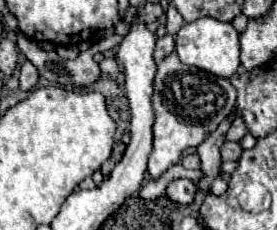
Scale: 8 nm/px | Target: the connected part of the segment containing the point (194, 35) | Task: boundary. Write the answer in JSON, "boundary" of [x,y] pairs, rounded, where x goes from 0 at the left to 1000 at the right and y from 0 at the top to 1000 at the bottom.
{"boundary":[[[718,78],[690,104],[668,104],[632,157],[632,226],[646,261],[675,287],[726,296],[740,313],[783,322],[798,339],[834,339],[870,270],[863,270],[863,148],[827,96],[791,96],[776,78]]]}

